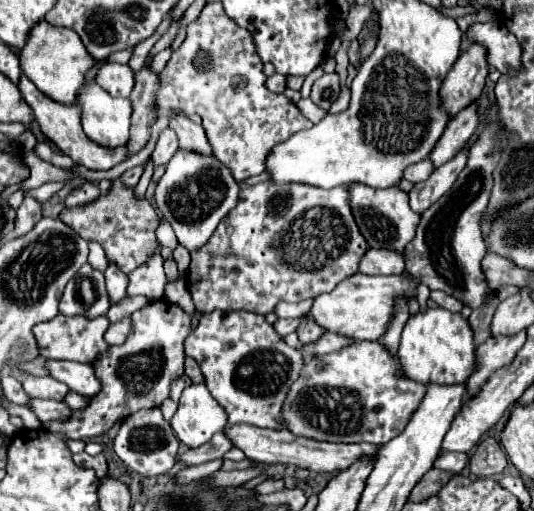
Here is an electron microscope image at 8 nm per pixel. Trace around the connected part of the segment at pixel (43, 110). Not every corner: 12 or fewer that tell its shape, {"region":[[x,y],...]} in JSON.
{"region":[[18,80],[42,134],[90,170],[108,170],[126,148],[102,148],[82,130],[80,108]]}

